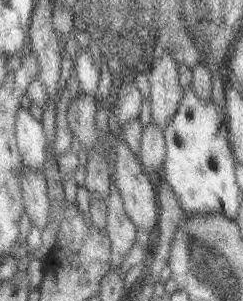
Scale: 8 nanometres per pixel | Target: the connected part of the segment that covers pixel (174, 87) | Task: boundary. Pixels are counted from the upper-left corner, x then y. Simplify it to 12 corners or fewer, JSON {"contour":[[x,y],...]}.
{"contour":[[162,50],[148,78],[150,122],[164,126],[182,97],[178,62]]}

